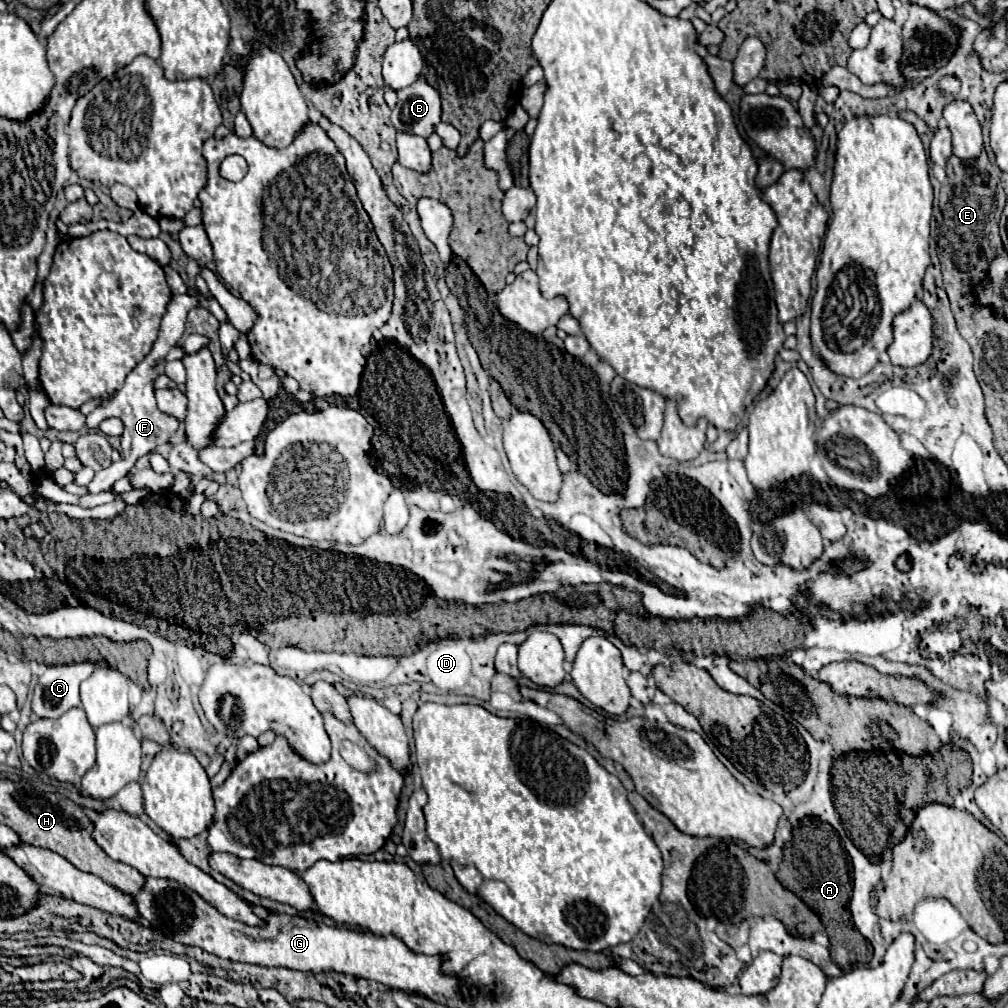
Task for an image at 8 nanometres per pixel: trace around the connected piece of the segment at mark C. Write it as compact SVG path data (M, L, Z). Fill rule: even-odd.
M74 663L46 667L38 677L32 695L32 711L36 717L58 719L72 707L80 707L80 683L94 671L94 663Z

